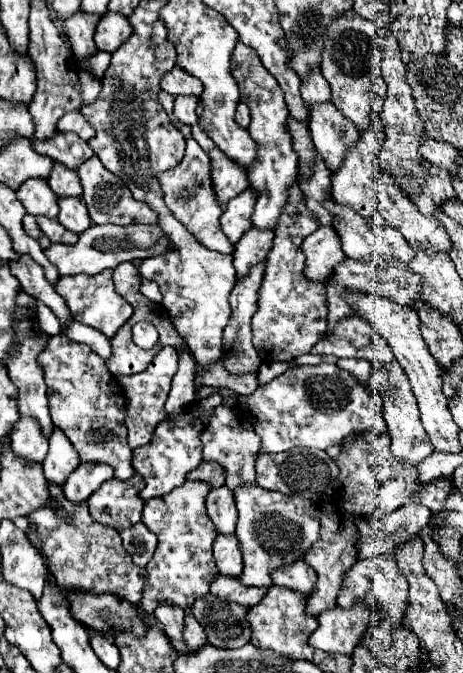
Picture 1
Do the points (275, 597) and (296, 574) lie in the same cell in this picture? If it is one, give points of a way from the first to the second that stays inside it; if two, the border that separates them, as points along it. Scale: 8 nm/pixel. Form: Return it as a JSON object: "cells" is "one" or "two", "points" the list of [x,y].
{"cells":"two","points":[[274,585],[284,587],[288,590],[296,591],[297,593],[301,594],[301,597],[306,597],[307,599]]}

